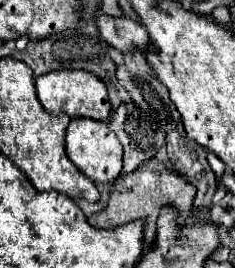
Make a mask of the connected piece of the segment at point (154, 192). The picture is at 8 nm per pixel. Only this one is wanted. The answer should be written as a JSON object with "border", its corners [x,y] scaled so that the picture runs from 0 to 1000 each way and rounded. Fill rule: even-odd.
{"border":[[[655,590],[655,597],[621,597],[621,612],[604,612],[604,627],[579,627],[553,649],[502,657],[502,672],[477,687],[451,776],[391,799],[374,813],[374,828],[409,851],[485,851],[485,843],[519,843],[519,836],[545,836],[562,821],[613,813],[621,821],[613,940],[621,940],[638,925],[638,910],[655,903],[655,881],[664,881],[664,813],[672,813],[681,769],[740,761],[766,784],[757,821],[783,828],[809,799],[817,746],[826,746],[826,687],[809,687],[800,672],[774,672],[774,657],[757,657],[757,642],[723,642],[706,604],[681,604]]]}

